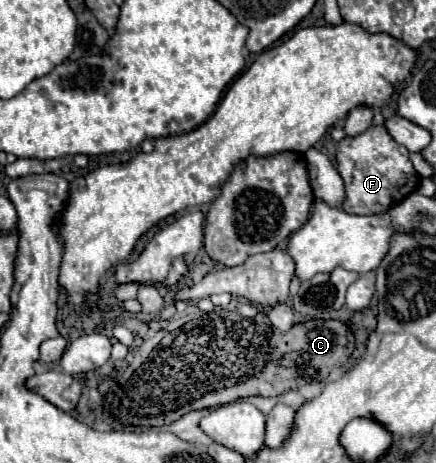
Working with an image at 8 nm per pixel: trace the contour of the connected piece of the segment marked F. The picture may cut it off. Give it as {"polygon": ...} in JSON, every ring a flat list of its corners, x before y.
{"polygon":[[371,126,357,136,345,136,337,146,337,170,347,190,347,200,343,204,345,212,381,214,417,190,419,176,409,160,409,150,397,144,387,134,385,126]]}

